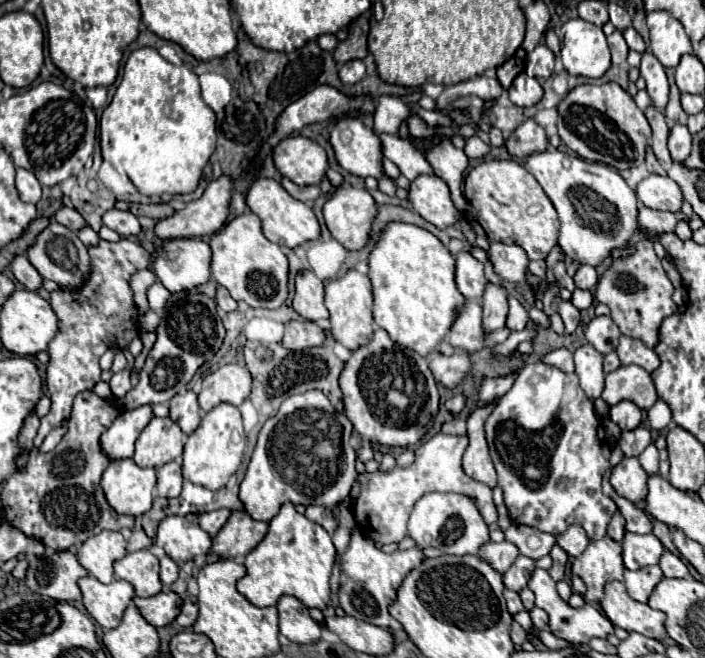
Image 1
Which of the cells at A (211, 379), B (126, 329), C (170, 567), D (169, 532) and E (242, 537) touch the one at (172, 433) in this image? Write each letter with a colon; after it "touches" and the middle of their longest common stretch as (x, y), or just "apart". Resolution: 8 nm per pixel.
A: apart
B: apart
C: apart
D: apart
E: apart

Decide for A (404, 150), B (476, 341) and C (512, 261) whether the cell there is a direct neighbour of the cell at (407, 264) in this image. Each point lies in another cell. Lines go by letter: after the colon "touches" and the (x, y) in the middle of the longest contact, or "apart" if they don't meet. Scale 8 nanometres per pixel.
A: apart
B: touches (454, 320)
C: apart

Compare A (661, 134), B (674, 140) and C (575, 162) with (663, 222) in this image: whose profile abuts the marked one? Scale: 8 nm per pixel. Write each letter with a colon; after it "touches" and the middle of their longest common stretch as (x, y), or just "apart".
A: apart
B: apart
C: touches (637, 216)

